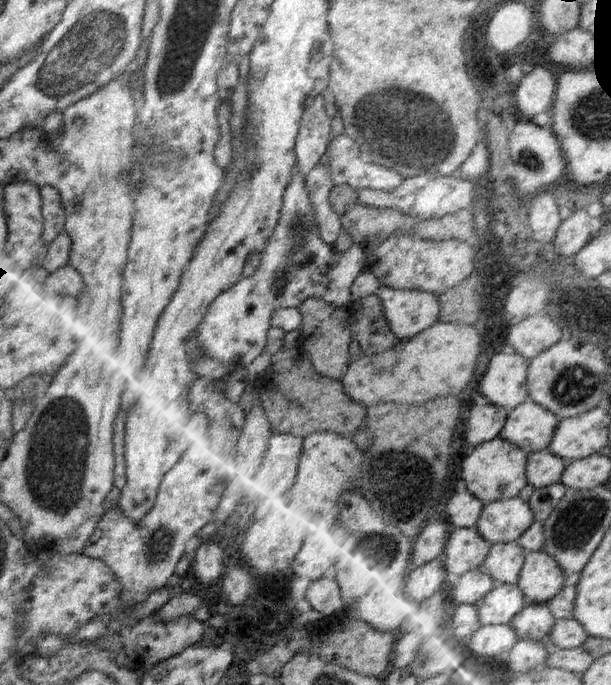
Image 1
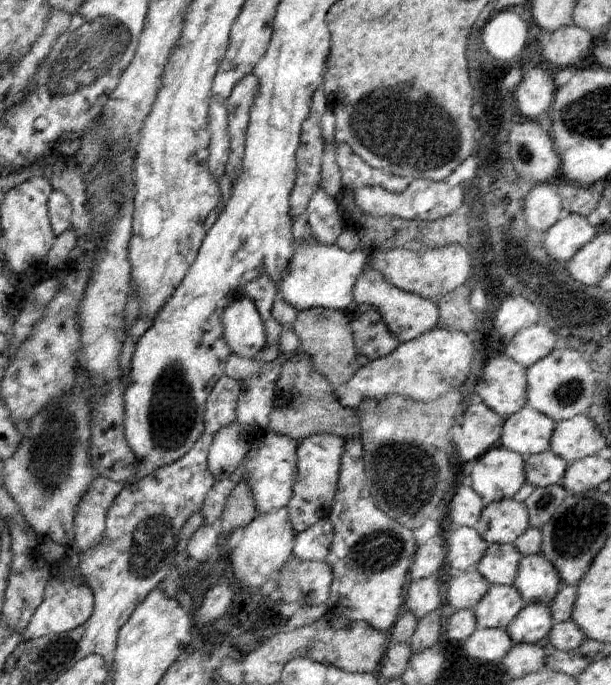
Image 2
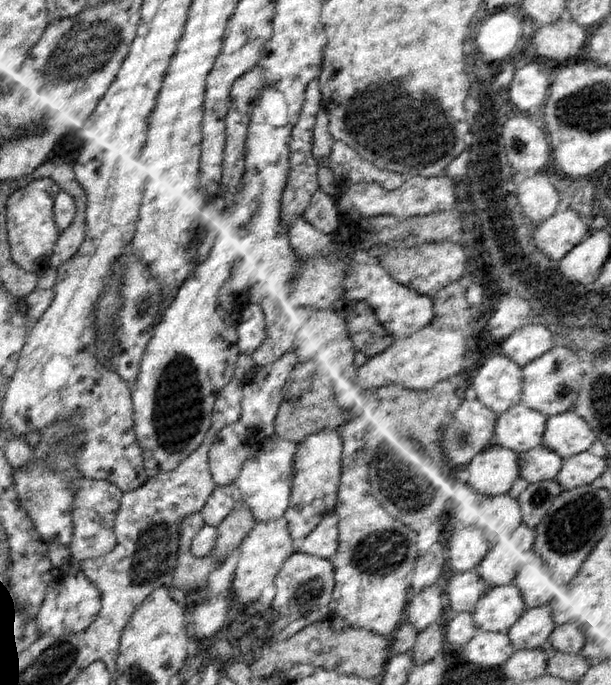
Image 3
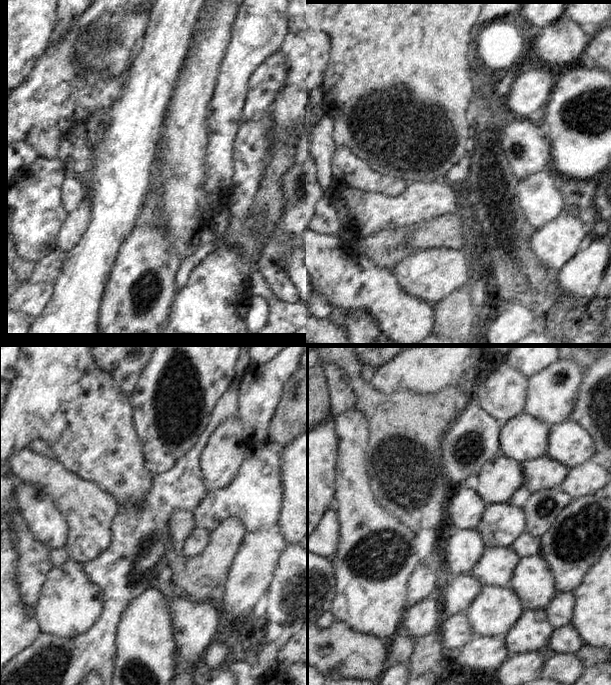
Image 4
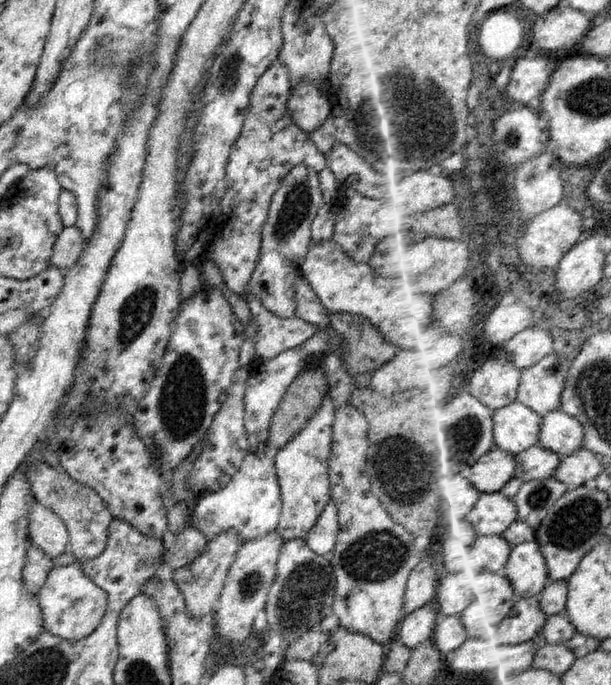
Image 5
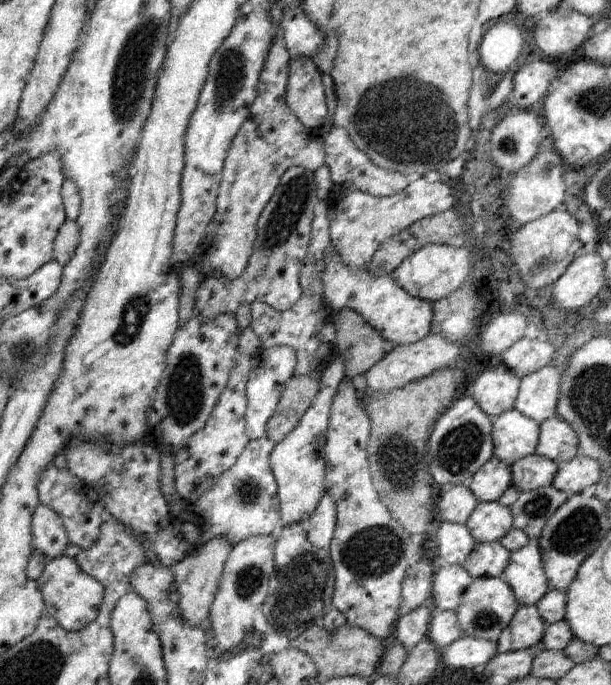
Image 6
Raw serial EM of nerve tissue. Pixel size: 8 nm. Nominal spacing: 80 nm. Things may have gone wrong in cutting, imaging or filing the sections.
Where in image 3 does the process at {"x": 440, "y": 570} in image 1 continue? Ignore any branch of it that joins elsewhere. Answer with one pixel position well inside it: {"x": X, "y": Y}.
{"x": 426, "y": 607}

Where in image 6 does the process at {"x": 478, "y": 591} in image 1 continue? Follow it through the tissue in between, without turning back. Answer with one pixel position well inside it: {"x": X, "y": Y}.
{"x": 450, "y": 583}

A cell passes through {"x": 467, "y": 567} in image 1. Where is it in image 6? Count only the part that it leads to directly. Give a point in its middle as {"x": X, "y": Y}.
{"x": 455, "y": 543}

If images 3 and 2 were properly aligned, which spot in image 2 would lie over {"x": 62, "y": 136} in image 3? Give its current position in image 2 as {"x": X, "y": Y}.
{"x": 58, "y": 133}

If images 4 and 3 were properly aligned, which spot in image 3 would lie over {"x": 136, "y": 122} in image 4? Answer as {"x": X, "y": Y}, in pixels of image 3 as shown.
{"x": 125, "y": 129}

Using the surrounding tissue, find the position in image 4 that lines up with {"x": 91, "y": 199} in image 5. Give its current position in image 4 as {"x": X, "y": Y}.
{"x": 97, "y": 183}

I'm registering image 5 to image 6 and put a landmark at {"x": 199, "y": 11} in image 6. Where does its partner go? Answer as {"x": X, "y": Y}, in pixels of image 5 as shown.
{"x": 200, "y": 17}

